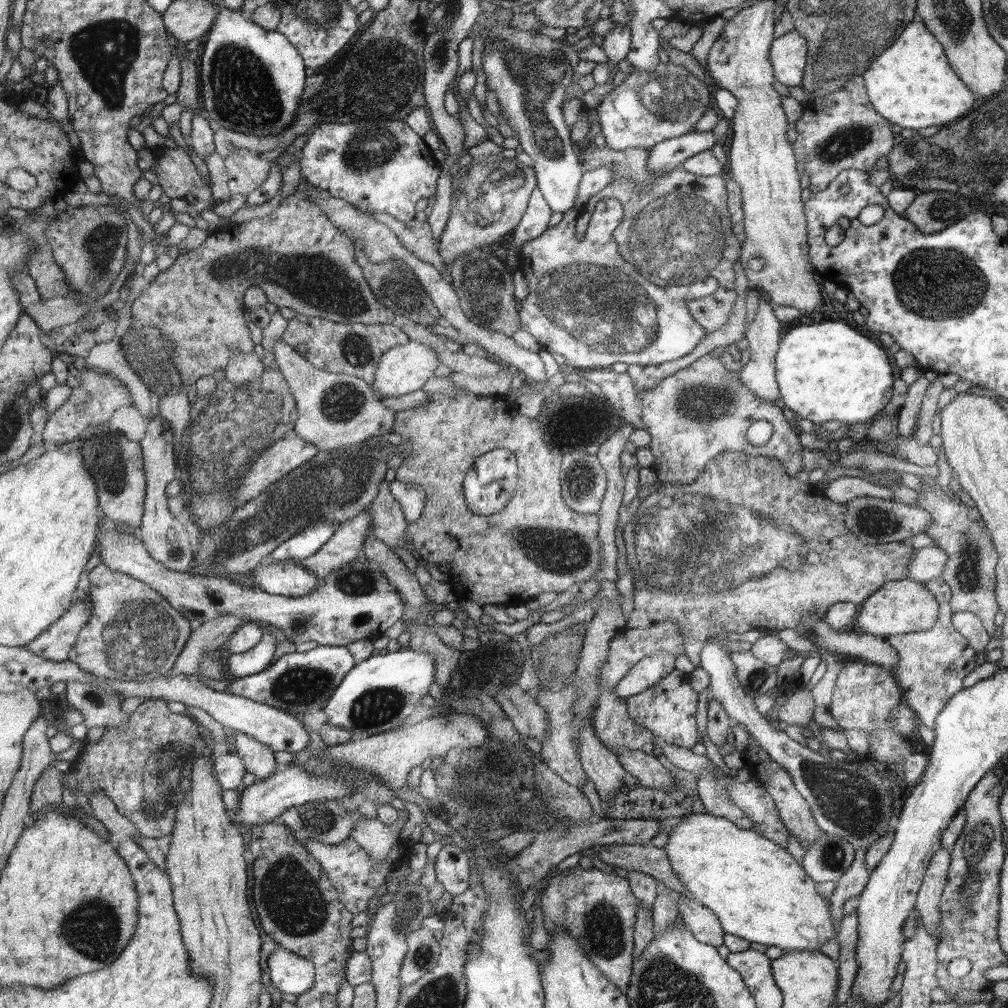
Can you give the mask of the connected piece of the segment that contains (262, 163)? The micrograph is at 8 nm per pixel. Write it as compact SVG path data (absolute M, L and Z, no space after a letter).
M237 148L225 160L231 196L248 195L268 178L270 161L260 159L260 152Z

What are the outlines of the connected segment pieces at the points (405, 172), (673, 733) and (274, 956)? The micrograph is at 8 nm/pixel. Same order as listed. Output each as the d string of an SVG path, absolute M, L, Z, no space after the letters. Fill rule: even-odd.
M358 120L348 124L326 122L312 132L299 154L301 176L314 187L328 191L336 198L350 201L364 212L386 213L400 222L414 218L416 202L420 198L433 196L440 174L438 159L434 158L420 135L403 120Z
M674 669L654 686L629 696L627 709L633 720L647 728L653 735L660 736L666 742L691 749L695 744L698 744L696 702L698 702L698 694L694 692L690 684L689 674Z
M276 945L268 958L268 974L272 984L282 993L299 995L312 988L315 965L311 960Z

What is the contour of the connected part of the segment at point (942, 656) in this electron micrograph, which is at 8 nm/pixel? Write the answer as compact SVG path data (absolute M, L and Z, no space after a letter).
M942 578L930 580L925 584L937 601L939 601L939 616L936 624L925 631L908 634L892 635L887 638L899 654L899 663L894 670L894 678L904 692L903 704L910 707L916 714L919 722L933 729L939 712L947 706L951 698L964 688L962 682L977 668L975 648L968 644L954 625L954 608L952 608L952 592L950 586Z

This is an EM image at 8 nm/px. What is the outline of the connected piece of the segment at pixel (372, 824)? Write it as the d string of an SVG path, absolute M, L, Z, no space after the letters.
M378 819L362 820L355 828L353 822L352 840L356 841L360 849L371 854L372 863L380 863L390 854L392 847L398 845L399 832L407 820L398 820L391 826L386 826Z

